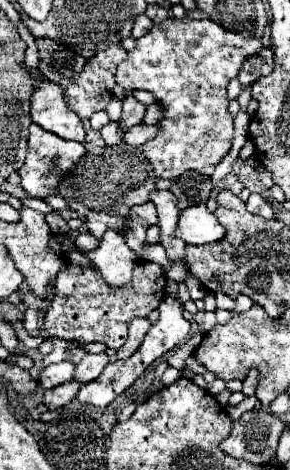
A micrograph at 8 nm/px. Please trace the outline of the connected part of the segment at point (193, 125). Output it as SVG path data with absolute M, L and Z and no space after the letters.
M168 18L160 24L154 24L148 34L136 40L134 50L130 50L126 60L118 64L116 84L120 84L128 92L150 90L156 96L156 102L166 110L164 112L166 122L162 124L160 134L142 146L158 178L178 178L186 170L196 170L204 176L212 176L216 164L228 154L234 136L232 116L228 114L226 86L230 78L238 76L242 62L248 56L260 52L260 48L262 42L258 38L244 38L242 34L220 28L212 20L192 20L192 18L182 20Z

